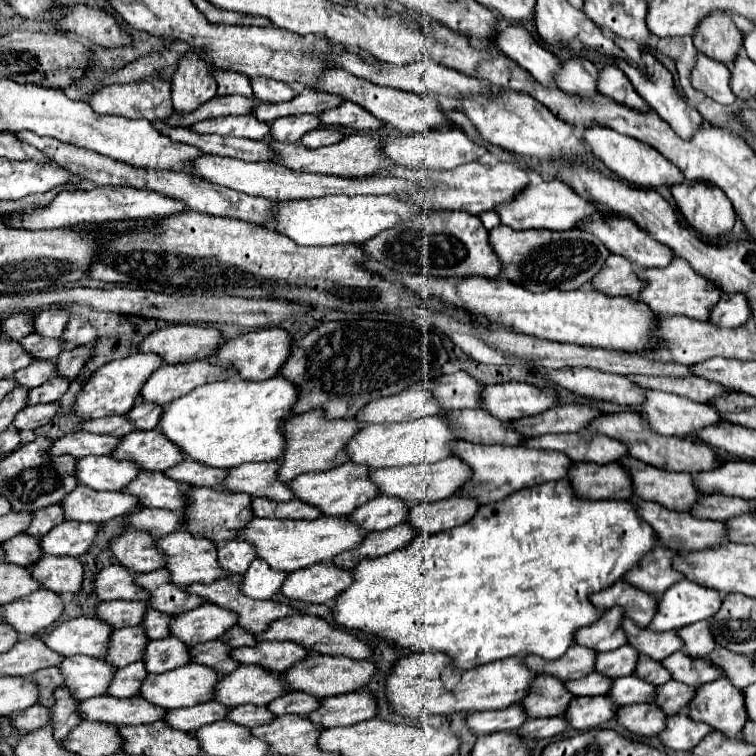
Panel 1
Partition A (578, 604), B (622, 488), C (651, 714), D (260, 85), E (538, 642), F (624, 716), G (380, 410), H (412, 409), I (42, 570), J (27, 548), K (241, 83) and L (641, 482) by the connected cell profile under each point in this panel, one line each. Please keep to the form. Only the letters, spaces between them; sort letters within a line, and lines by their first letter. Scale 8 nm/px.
A E
B
C F
D
G H
I
J
K
L

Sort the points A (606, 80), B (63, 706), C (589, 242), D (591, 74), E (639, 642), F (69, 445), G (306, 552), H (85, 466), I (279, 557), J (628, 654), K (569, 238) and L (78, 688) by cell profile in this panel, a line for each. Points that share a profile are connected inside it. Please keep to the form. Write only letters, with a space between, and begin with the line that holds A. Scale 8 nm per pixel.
A
B
C K
D
E
F
G I
H
J
L

